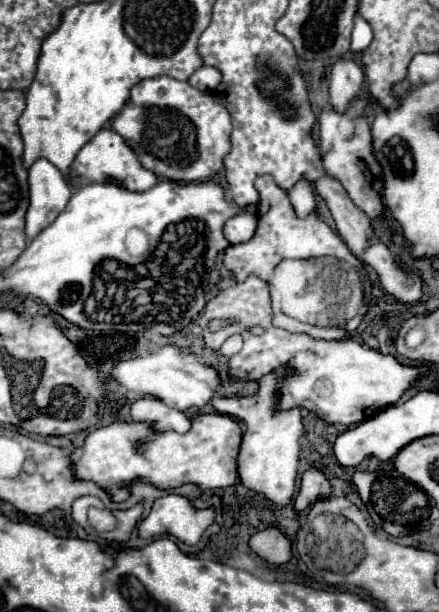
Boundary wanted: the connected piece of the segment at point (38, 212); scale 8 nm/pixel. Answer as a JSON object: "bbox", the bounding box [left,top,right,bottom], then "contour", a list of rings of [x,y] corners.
{"bbox":[26,160,72,240],"contour":[[[36,160],[28,170],[30,206],[26,212],[26,238],[34,240],[66,208],[72,188],[48,160]]]}

